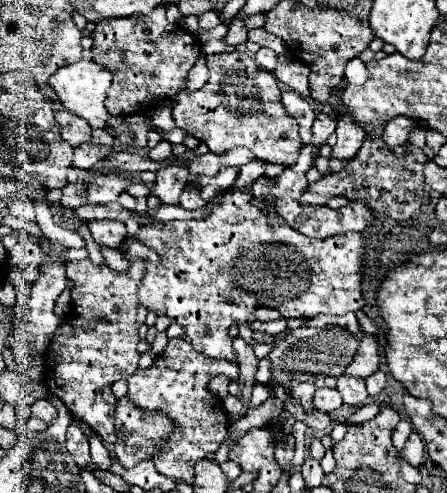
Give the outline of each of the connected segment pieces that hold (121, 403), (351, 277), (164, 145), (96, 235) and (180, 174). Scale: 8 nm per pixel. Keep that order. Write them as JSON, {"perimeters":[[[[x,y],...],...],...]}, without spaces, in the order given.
{"perimeters":[[[[121,398],[117,400],[117,408],[115,408],[115,430],[117,430],[115,456],[123,466],[131,468],[143,458],[151,458],[151,454],[159,450],[163,438],[171,434],[171,420],[165,414],[151,414],[151,412],[139,410],[129,398]]],[[[233,188],[219,194],[219,204],[213,206],[211,216],[205,220],[173,220],[141,226],[139,240],[145,246],[155,248],[161,254],[163,264],[147,264],[147,278],[145,284],[139,286],[139,300],[149,312],[167,316],[171,322],[183,326],[195,350],[209,354],[211,358],[227,358],[235,362],[229,326],[245,322],[245,314],[241,312],[245,312],[247,298],[253,298],[255,306],[277,308],[285,318],[313,318],[317,314],[341,316],[361,310],[365,306],[361,282],[367,258],[367,238],[371,236],[373,234],[365,232],[347,232],[325,240],[313,240],[287,224],[275,222],[275,226],[271,226],[263,210],[253,204],[251,190]]],[[[161,140],[153,150],[149,150],[151,160],[163,160],[163,158],[169,158],[171,154],[173,154],[173,144],[167,140]]],[[[91,220],[87,226],[91,230],[93,240],[101,246],[117,248],[127,236],[125,224],[117,222],[117,220]]],[[[181,164],[175,166],[175,170],[159,170],[151,186],[151,194],[157,196],[163,204],[179,204],[183,178],[189,178],[189,174],[185,168],[181,168]]]]}

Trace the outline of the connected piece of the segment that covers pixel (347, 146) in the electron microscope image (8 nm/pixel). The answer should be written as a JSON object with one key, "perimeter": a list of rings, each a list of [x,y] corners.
{"perimeter":[[[341,116],[337,122],[337,144],[333,146],[331,158],[337,160],[351,160],[359,152],[359,146],[363,144],[365,130],[351,118],[351,116]]]}

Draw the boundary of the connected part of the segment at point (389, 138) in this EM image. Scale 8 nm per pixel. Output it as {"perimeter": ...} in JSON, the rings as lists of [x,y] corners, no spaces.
{"perimeter":[[[395,116],[393,120],[387,122],[385,132],[383,132],[383,140],[385,140],[389,146],[403,146],[403,144],[407,144],[407,138],[409,138],[409,134],[411,134],[415,128],[421,128],[421,124],[419,124],[417,118]]]}

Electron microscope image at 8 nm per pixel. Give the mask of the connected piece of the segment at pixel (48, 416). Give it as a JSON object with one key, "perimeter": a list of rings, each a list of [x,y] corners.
{"perimeter":[[[41,398],[41,400],[37,400],[33,406],[31,406],[31,412],[33,412],[33,416],[37,416],[39,420],[43,420],[43,422],[53,422],[55,420],[55,416],[57,416],[57,408],[47,400],[47,398]]]}

